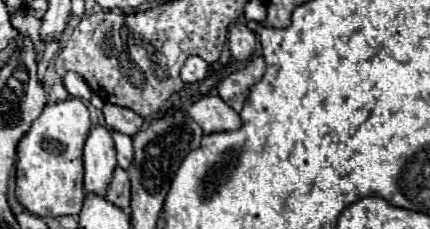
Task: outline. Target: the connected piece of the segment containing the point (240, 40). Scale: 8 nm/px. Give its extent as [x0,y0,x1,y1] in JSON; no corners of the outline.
[229,22,255,60]

